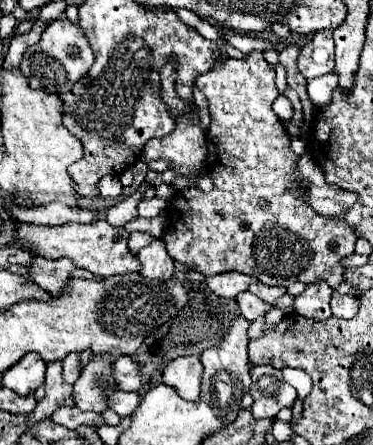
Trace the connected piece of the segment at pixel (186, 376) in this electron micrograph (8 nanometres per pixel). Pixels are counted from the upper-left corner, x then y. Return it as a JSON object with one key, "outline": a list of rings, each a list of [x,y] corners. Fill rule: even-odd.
{"outline":[[[179,357],[171,361],[163,371],[163,383],[177,389],[183,399],[195,401],[199,397],[203,365],[199,357]]]}

